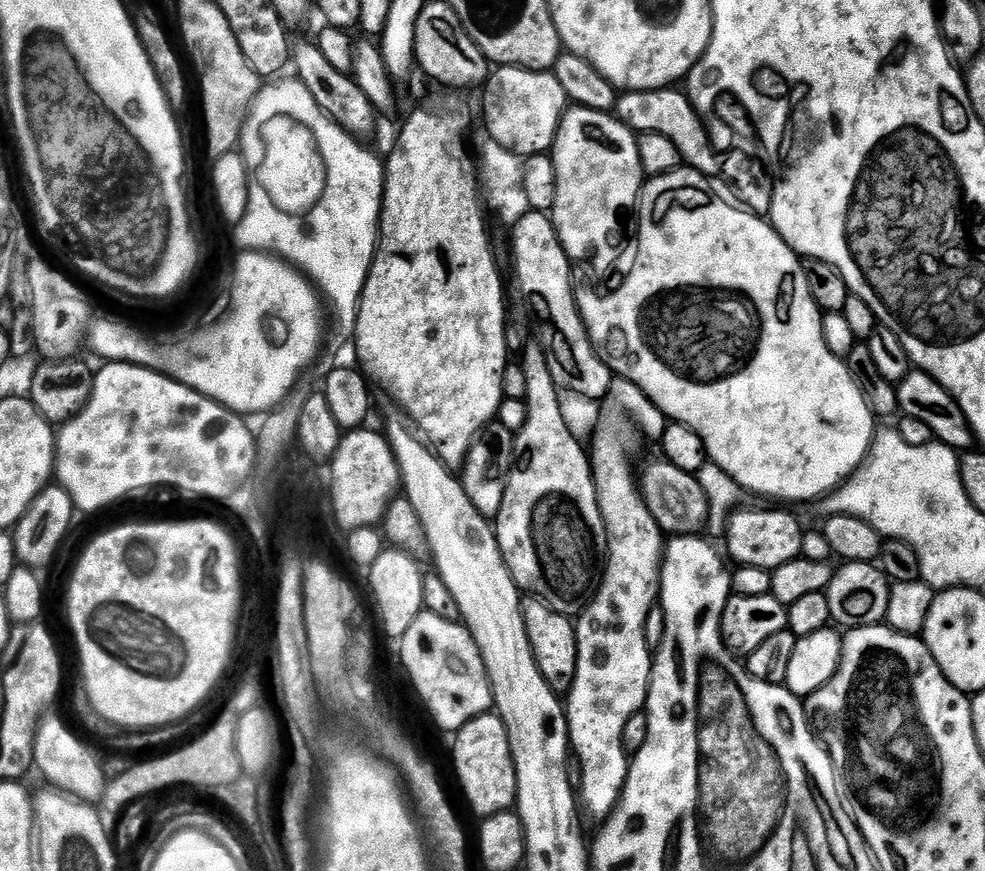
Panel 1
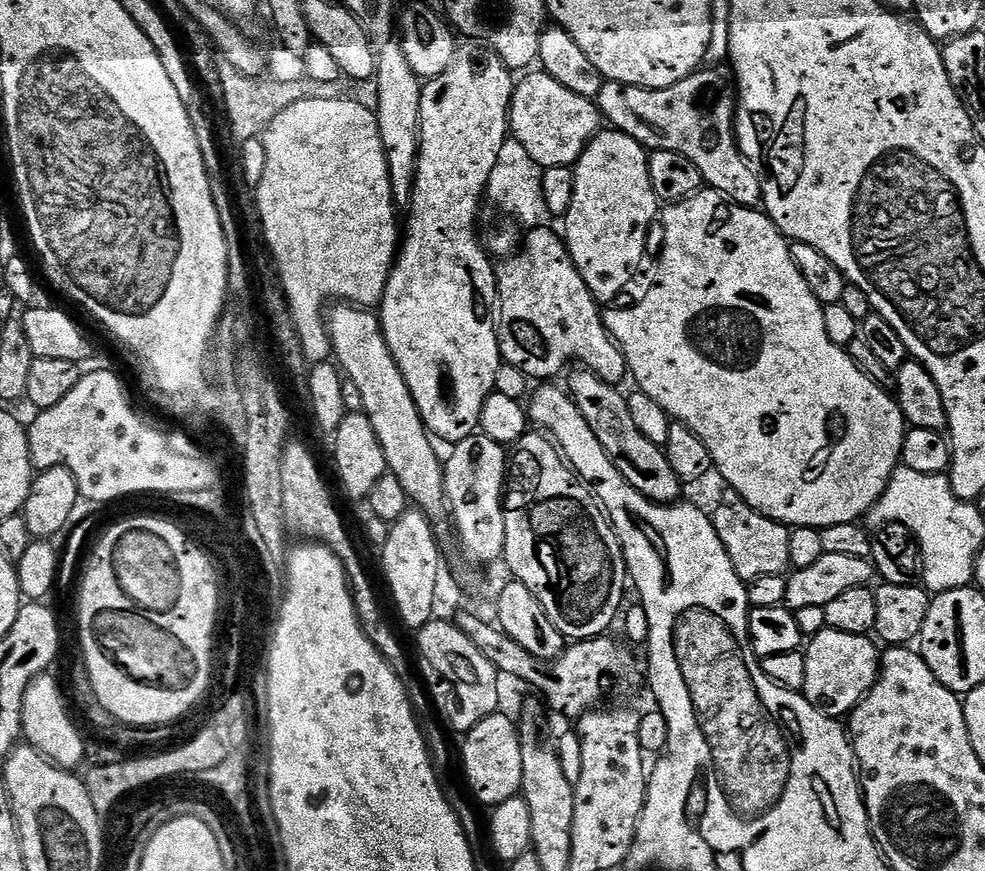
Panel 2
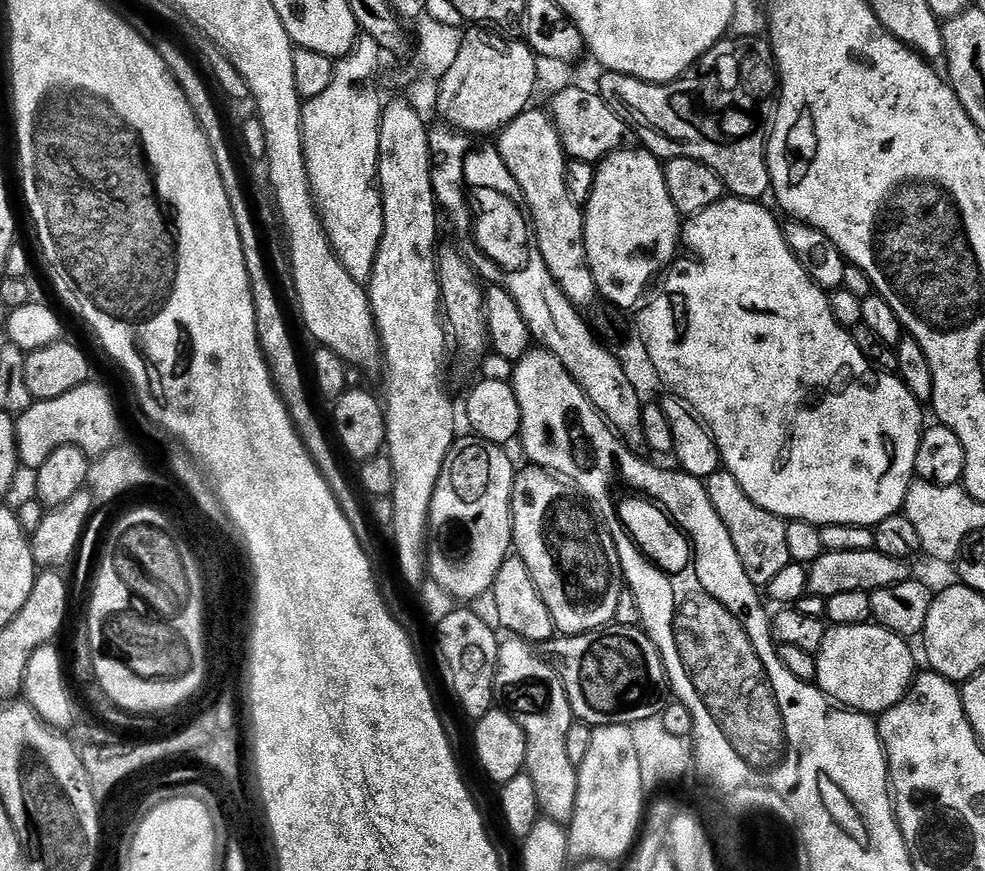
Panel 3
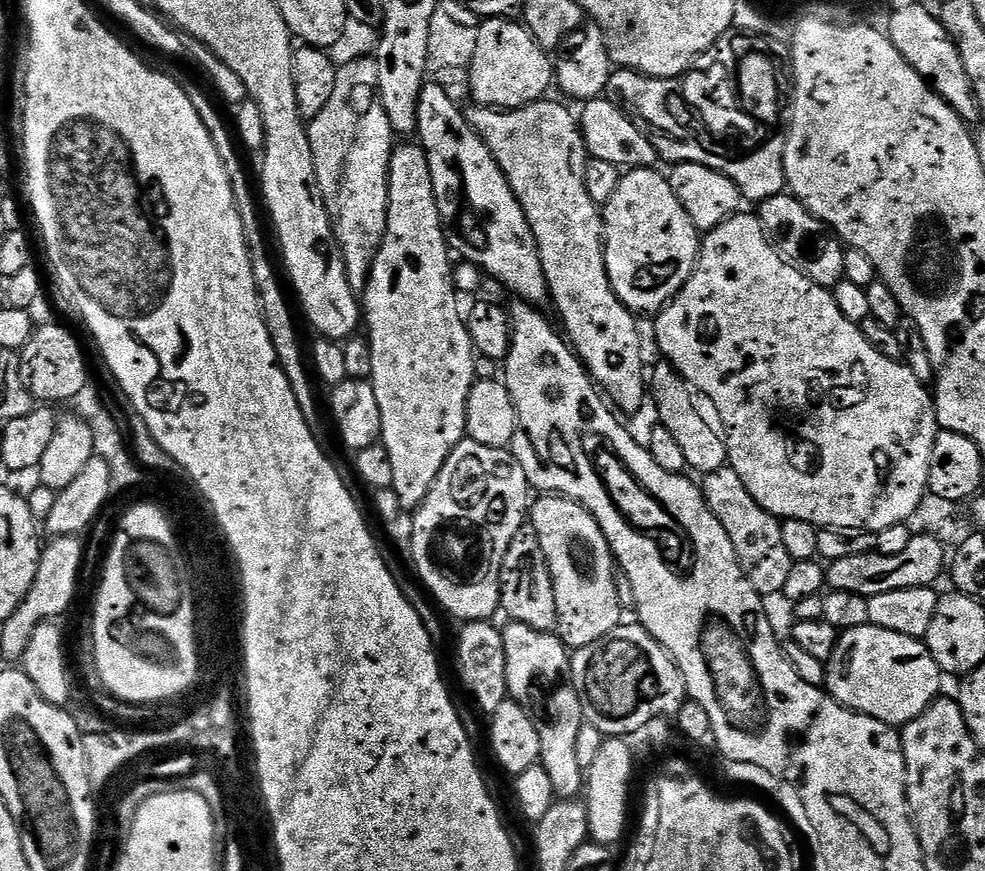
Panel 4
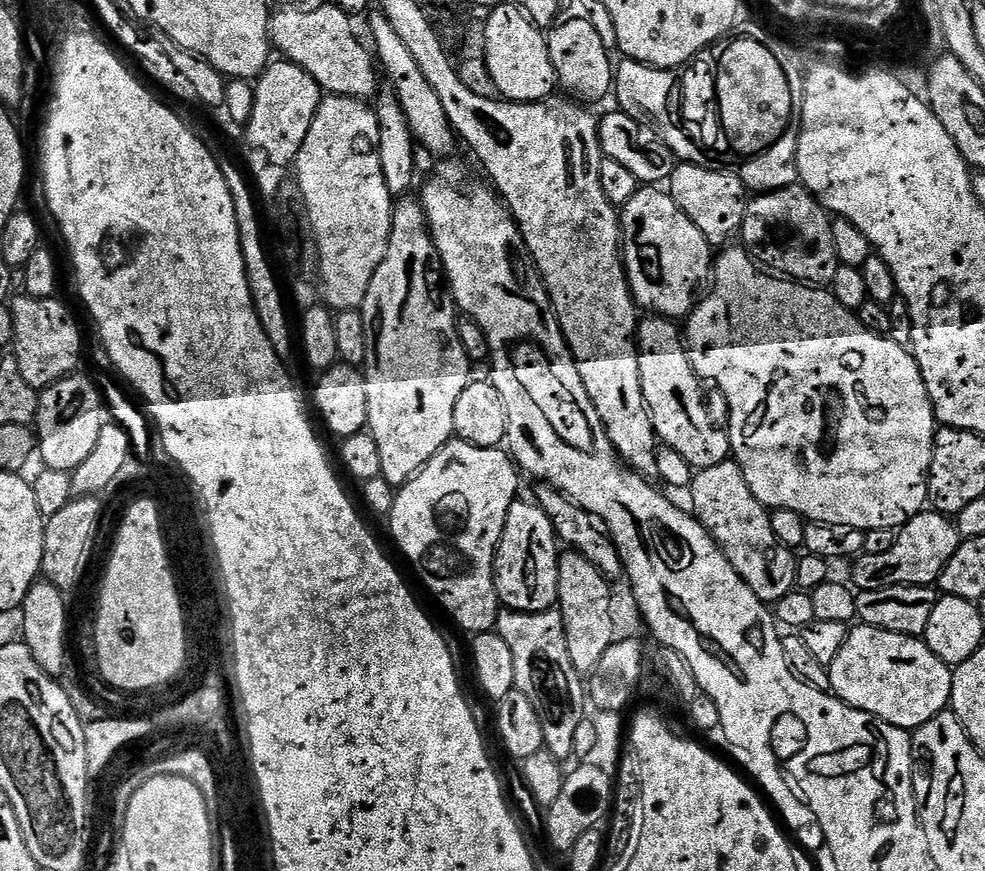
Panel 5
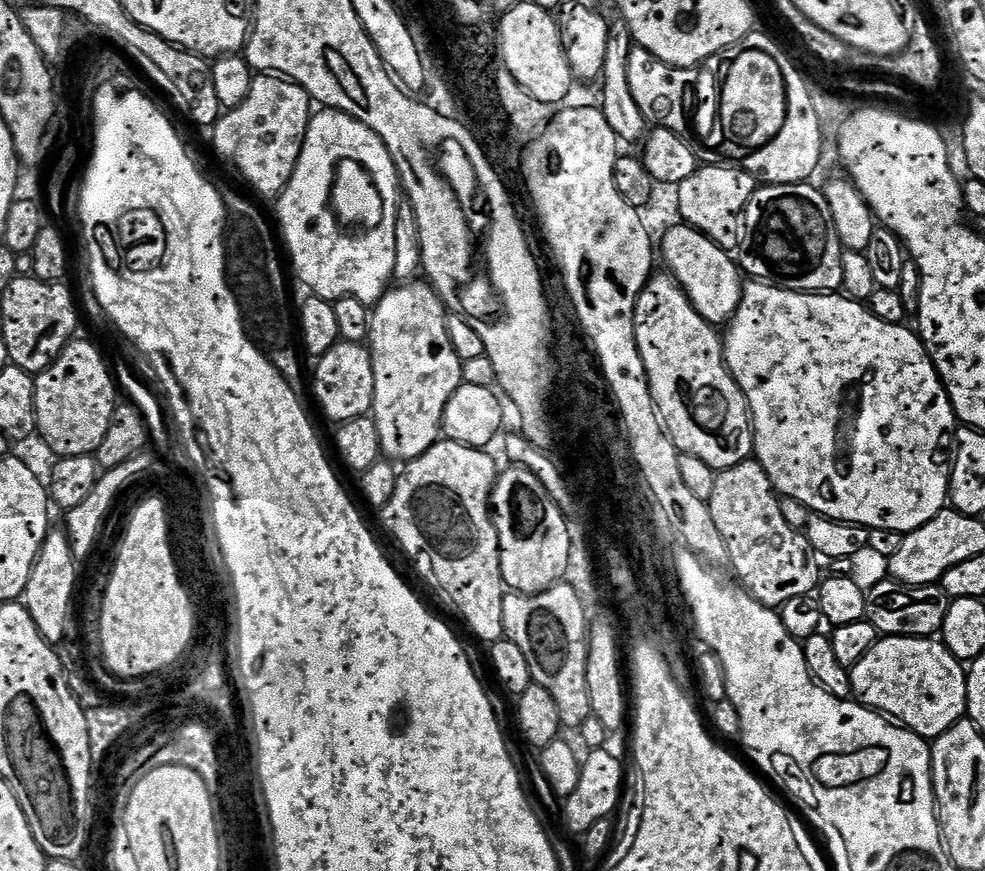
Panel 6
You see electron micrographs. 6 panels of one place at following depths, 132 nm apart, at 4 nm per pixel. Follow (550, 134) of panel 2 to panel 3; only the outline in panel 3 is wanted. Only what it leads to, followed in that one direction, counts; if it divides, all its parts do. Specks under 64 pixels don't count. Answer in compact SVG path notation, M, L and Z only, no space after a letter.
M564 88L552 100L550 119L555 125L560 145L565 153L574 160L599 162L610 153L617 151L626 137L624 123L606 106L595 91L587 92L584 88Z

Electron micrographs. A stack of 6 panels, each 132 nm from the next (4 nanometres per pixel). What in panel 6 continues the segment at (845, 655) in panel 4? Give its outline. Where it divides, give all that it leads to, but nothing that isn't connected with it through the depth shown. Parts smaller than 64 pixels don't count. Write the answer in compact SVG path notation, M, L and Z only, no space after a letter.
M885 636L850 669L851 695L931 742L965 719L968 673L965 665L936 638Z

